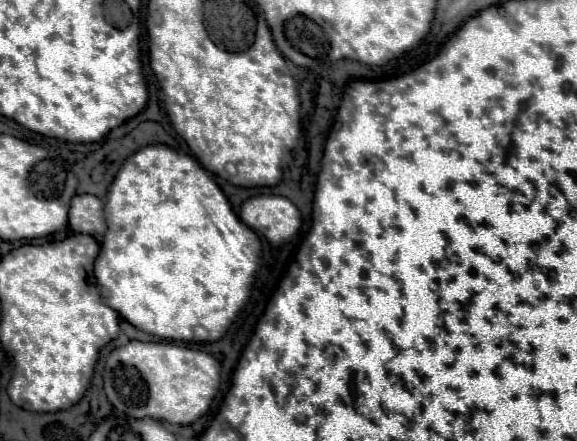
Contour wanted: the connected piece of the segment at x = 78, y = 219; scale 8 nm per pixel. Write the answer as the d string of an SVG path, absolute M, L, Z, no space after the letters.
M76 194L70 204L70 228L72 232L102 238L106 232L104 202L92 194Z

